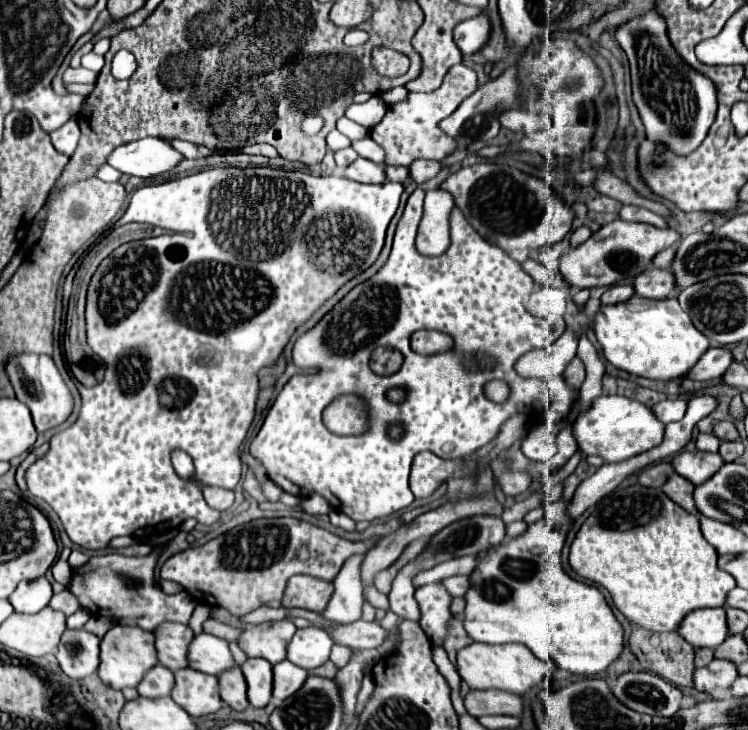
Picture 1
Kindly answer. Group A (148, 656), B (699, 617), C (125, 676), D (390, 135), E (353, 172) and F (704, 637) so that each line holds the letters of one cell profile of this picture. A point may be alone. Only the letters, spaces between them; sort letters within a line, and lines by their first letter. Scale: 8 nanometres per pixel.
A C
B F
D
E

